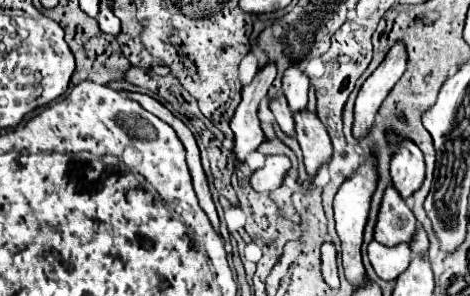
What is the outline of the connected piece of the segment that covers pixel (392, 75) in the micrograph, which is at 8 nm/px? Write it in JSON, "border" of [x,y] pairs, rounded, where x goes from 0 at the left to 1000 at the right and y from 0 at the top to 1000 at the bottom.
{"border":[[[855,142],[834,155],[821,203],[804,223],[804,236],[770,284],[757,358],[753,358],[753,459],[770,466],[783,453],[787,426],[800,405],[804,365],[834,304],[834,291],[851,270],[864,236],[864,162]]]}

